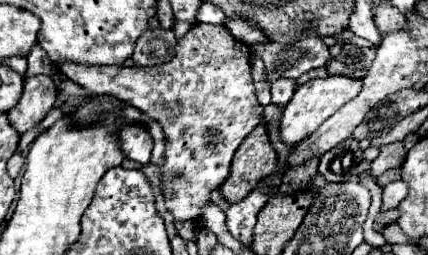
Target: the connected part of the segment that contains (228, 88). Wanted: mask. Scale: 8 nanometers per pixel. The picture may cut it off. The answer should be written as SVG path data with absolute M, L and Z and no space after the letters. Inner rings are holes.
M195 24L177 42L177 54L171 62L151 68L139 66L93 66L81 68L81 64L65 64L61 72L95 94L109 94L121 102L139 108L149 118L157 120L165 132L165 164L161 166L161 188L165 196L167 210L177 220L199 220L201 206L209 202L213 188L221 186L229 174L231 160L239 144L253 132L253 128L263 120L263 106L257 102L251 66L249 66L249 46L235 40L223 24Z

